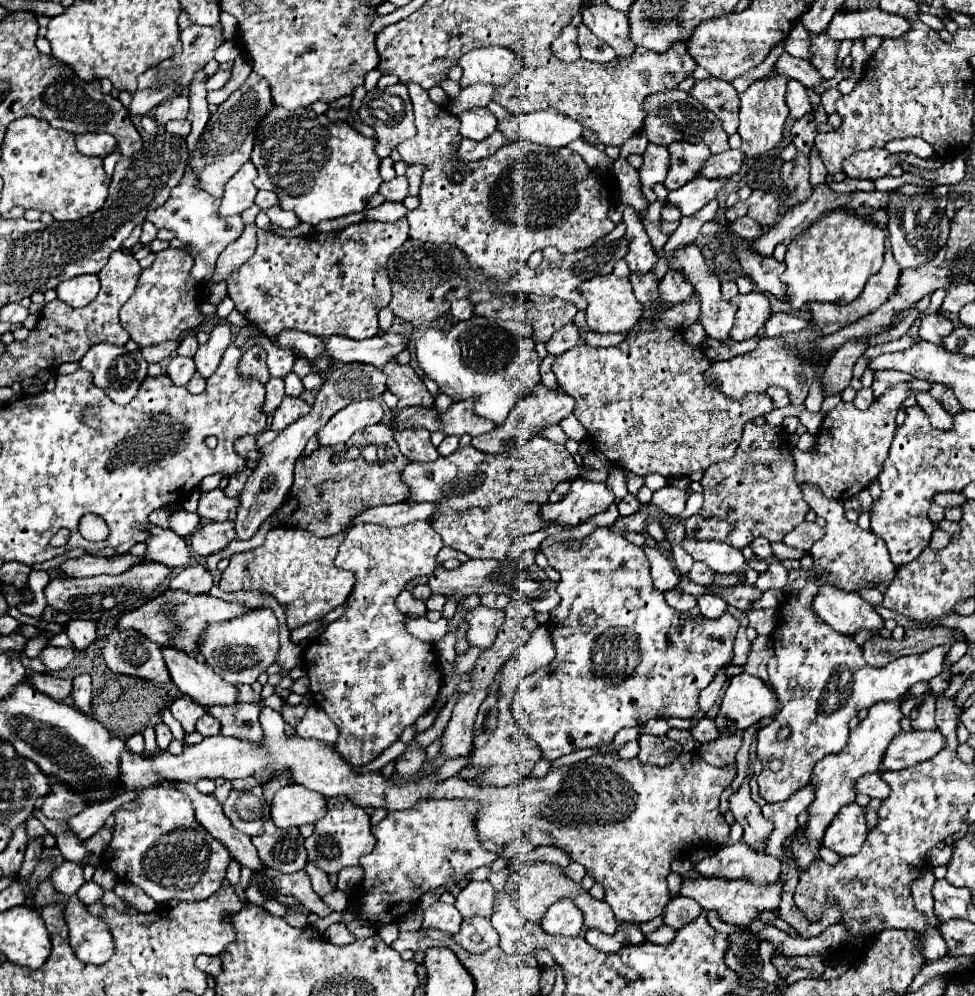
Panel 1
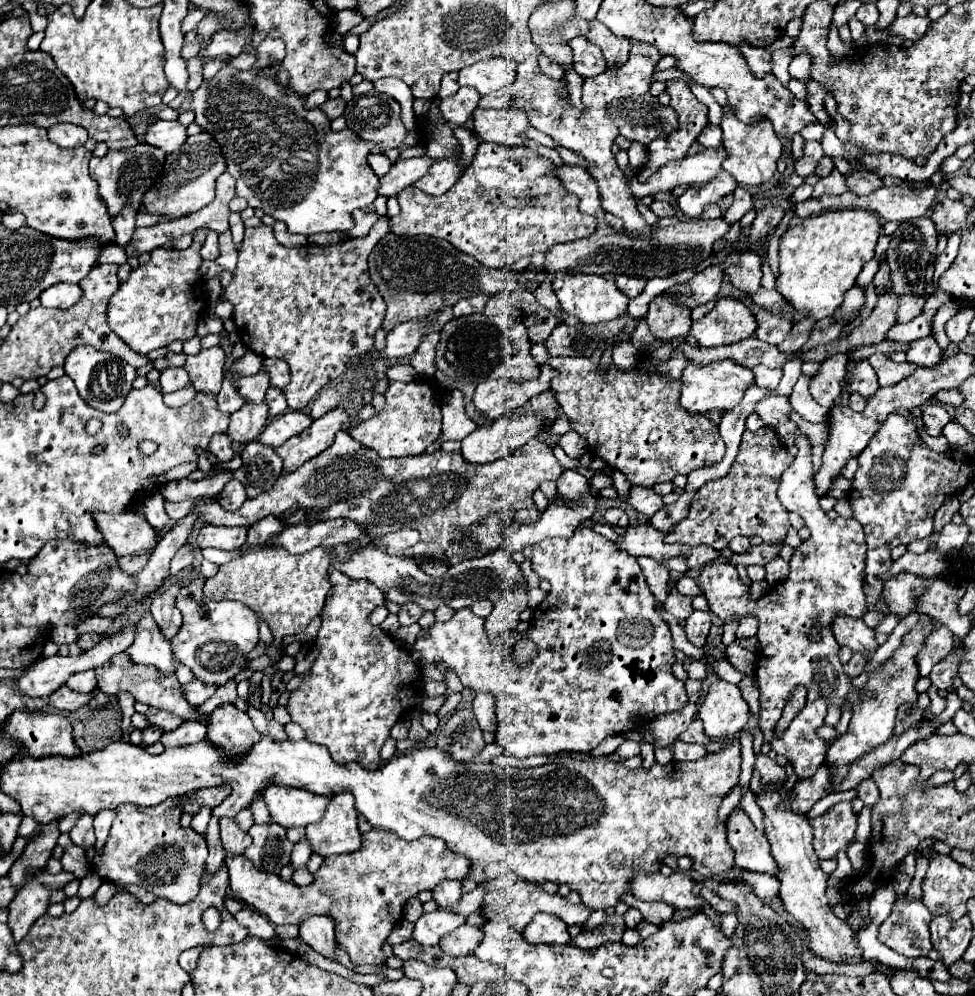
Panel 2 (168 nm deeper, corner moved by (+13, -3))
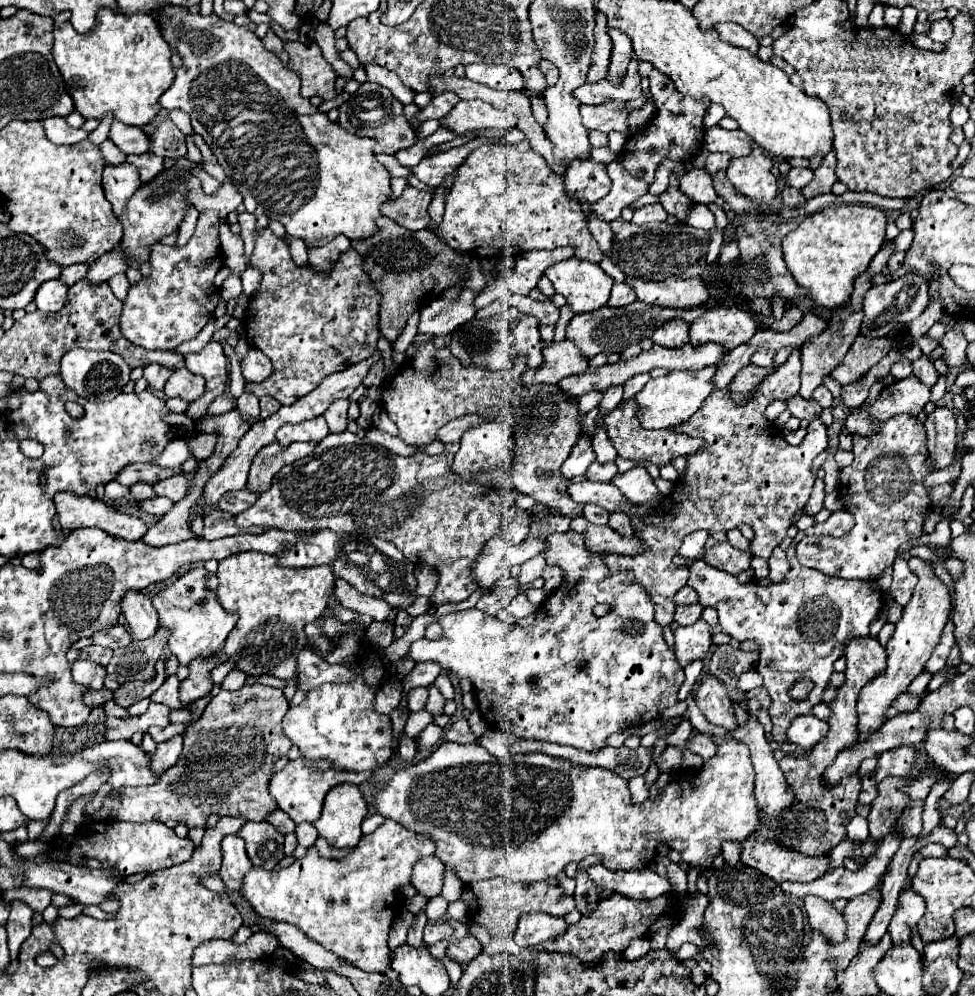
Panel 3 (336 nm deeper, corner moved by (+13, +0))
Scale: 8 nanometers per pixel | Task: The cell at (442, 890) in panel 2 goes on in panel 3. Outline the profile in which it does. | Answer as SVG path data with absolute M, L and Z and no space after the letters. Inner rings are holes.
M436 857L420 859L412 871L412 885L424 897L436 897L444 887L444 865Z

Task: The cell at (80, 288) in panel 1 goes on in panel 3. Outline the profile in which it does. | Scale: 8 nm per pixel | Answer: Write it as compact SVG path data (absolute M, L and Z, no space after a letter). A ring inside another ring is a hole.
M54 279L54 281L48 281L48 283L40 285L40 289L36 291L34 303L44 313L56 313L64 307L66 299L68 299L68 285Z

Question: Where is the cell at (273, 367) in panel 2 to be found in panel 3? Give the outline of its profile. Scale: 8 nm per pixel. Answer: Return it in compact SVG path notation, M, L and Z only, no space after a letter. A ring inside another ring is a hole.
M256 347L248 351L248 357L242 361L242 375L250 383L262 383L274 373L272 361Z

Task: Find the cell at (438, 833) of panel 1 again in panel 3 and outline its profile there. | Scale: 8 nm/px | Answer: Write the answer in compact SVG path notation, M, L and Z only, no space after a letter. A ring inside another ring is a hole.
M386 819L342 859L324 859L310 847L306 857L286 869L266 871L252 867L244 875L240 893L260 917L292 923L354 967L384 973L390 965L388 931L396 917L392 905L402 901L400 887L410 885L412 867L420 859L434 855L434 851L436 845L428 837Z

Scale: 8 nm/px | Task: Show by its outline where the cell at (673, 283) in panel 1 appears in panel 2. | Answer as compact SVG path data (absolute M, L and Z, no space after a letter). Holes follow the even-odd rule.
M656 296L650 302L646 322L654 338L662 342L672 342L674 338L686 338L692 326L690 310L680 310L680 306L672 306L672 302L664 302L664 298L660 296Z

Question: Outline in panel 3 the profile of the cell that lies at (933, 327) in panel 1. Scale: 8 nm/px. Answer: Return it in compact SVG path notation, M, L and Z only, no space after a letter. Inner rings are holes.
M922 355L918 357L916 361L912 361L912 367L914 367L914 375L928 387L932 387L936 381L938 381L938 373L934 369L934 363L928 355Z

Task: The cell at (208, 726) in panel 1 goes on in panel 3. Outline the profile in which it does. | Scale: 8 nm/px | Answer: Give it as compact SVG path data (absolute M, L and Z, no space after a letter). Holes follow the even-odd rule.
M174 735L172 739L158 743L156 753L152 755L152 767L156 771L166 771L168 767L172 767L176 763L176 759L180 757L182 743L184 743L184 735Z

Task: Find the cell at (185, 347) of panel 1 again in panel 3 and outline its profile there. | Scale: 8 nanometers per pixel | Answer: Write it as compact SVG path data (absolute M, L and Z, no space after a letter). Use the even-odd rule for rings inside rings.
M148 365L144 369L144 377L148 379L148 387L150 389L156 389L156 391L162 391L164 389L164 383L166 379L172 375L172 367L160 367L160 365Z

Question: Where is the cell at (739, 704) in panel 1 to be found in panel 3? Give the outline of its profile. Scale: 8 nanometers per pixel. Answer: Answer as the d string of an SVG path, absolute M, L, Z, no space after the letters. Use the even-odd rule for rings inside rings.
M716 677L702 679L698 691L694 693L694 699L696 699L702 715L710 723L724 727L726 731L736 729L736 715L734 715L732 701L728 699L726 687L720 681L716 681Z

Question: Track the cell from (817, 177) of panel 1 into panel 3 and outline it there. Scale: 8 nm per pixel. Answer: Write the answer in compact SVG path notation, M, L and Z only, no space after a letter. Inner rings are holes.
M784 187L782 191L782 203L790 205L790 207L798 207L804 203L804 195L800 189L794 189L794 187Z

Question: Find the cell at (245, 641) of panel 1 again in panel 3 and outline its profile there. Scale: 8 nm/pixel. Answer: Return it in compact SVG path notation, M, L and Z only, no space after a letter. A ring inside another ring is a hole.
M194 567L186 575L172 581L166 589L156 593L152 599L152 605L156 607L160 615L160 623L172 629L168 647L178 657L182 665L190 665L198 657L210 657L216 655L216 651L224 645L224 639L228 633L236 627L236 615L228 613L218 605L216 595L212 593L212 573L204 567Z

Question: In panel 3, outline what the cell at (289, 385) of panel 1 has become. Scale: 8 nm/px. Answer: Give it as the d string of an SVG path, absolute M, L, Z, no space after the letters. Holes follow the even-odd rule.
M270 395L260 399L260 419L266 419L268 415L274 415L280 409L280 403L276 399L272 399Z

